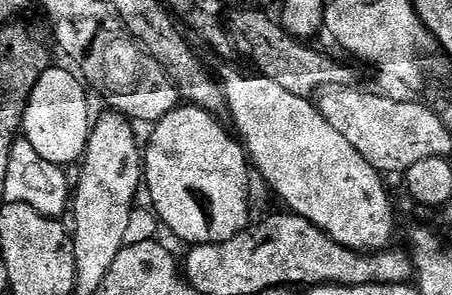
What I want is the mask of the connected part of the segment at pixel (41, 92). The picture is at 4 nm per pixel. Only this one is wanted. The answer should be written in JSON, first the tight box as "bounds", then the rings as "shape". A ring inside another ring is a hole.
{"bounds":[23,66,91,166],"shape":[[[50,66],[30,94],[23,121],[23,136],[31,142],[31,146],[35,146],[35,154],[39,154],[39,158],[58,166],[70,166],[85,155],[91,115],[89,100],[85,97],[86,85],[68,67],[57,67]]]}

